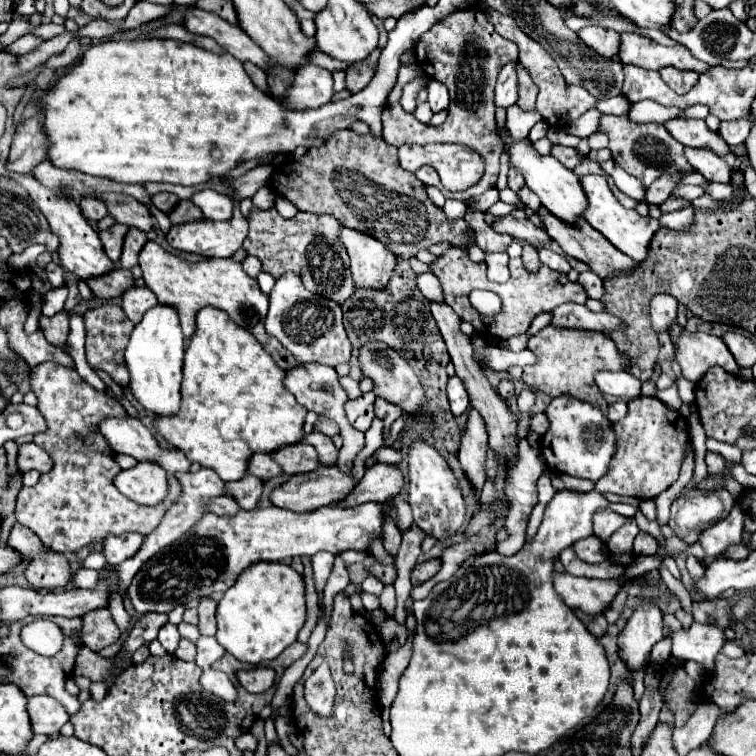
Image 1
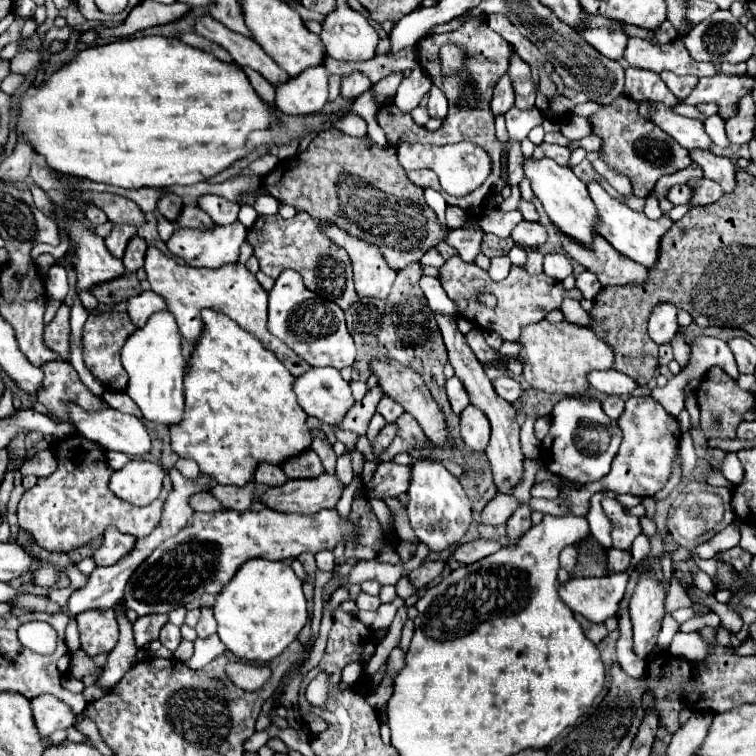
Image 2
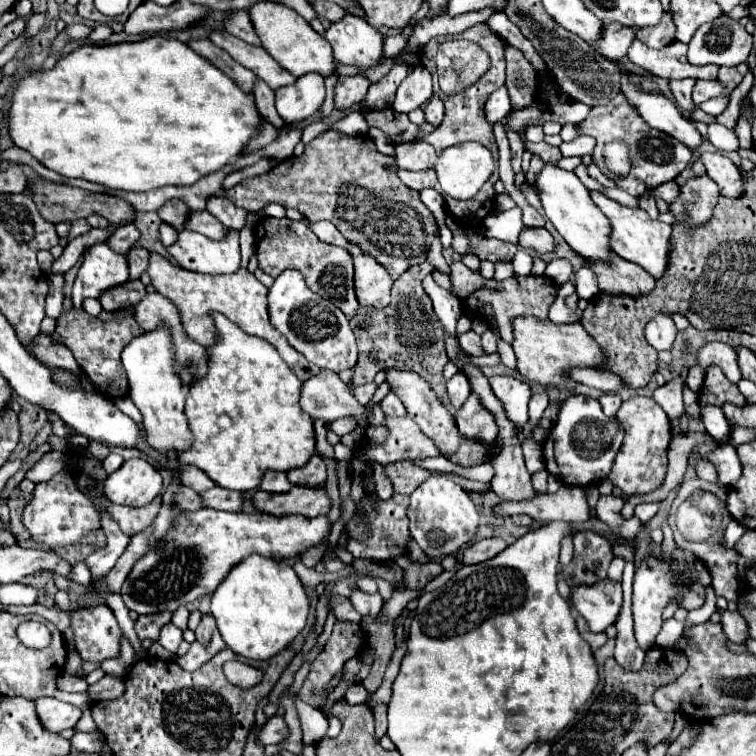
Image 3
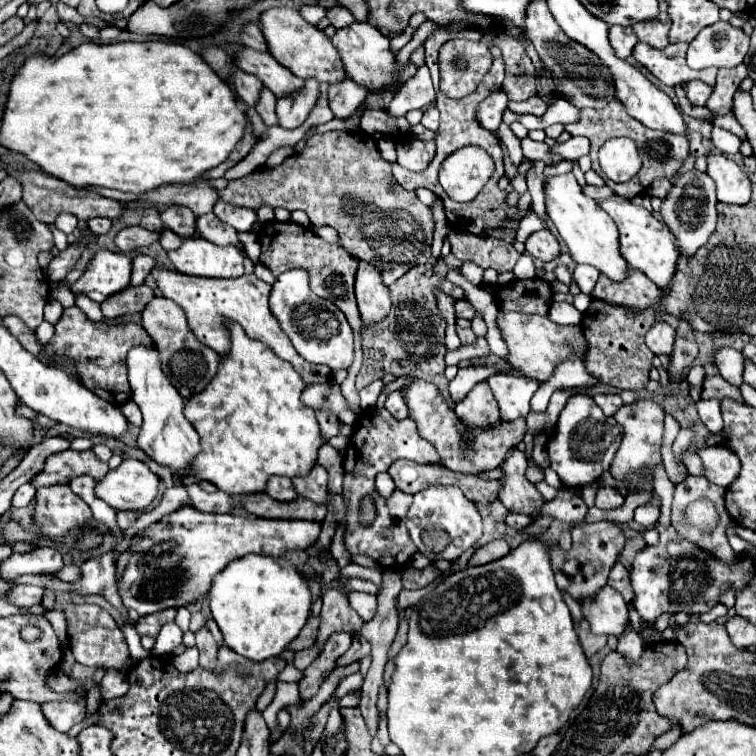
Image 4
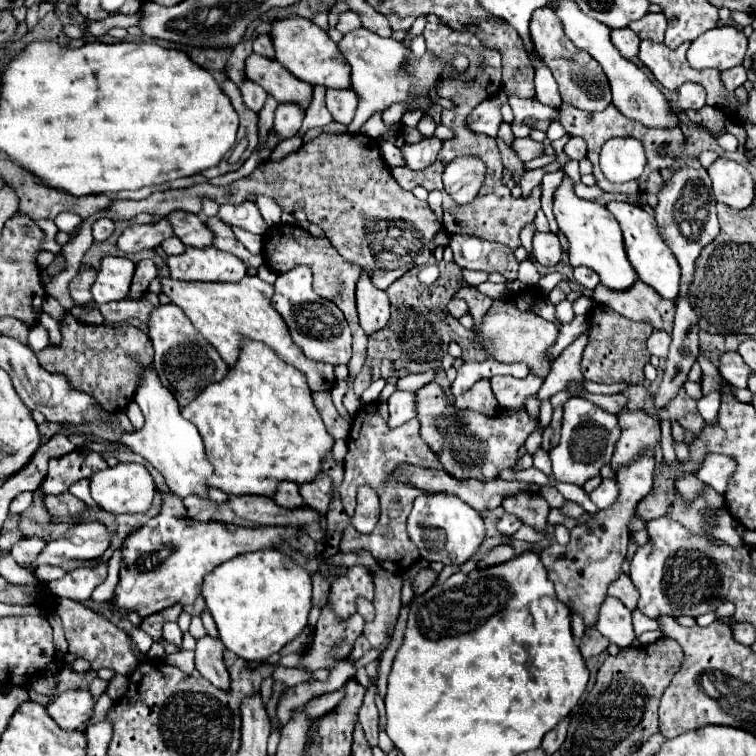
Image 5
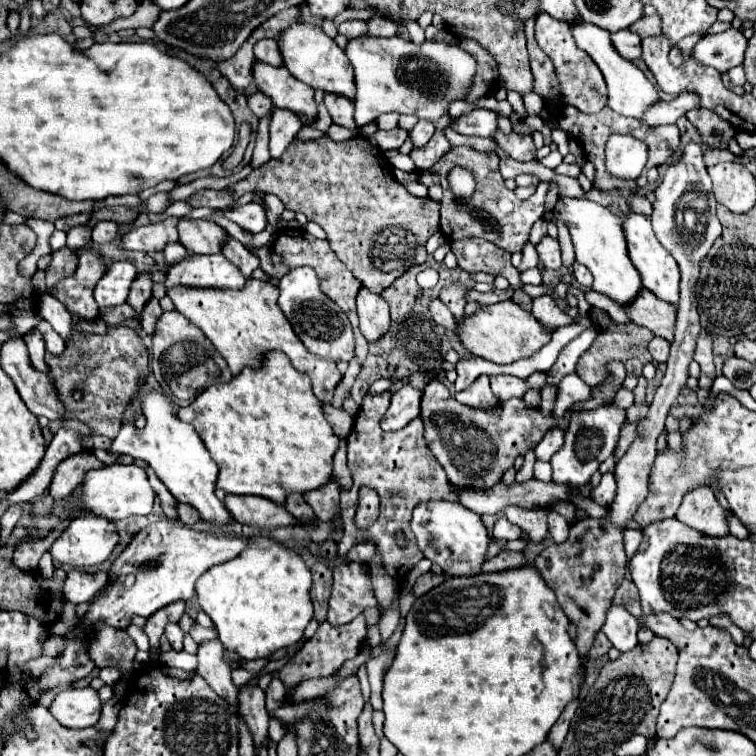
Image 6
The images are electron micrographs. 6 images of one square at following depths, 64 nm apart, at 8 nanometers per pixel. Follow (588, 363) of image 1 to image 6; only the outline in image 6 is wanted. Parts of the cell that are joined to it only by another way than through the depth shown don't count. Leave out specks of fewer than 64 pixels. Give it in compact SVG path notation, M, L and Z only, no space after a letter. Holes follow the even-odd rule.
M512 300L496 302L488 308L474 312L468 320L458 320L458 336L462 344L480 358L486 358L496 364L510 364L522 358L534 356L550 338L552 332L532 316L532 312L524 310L520 304Z

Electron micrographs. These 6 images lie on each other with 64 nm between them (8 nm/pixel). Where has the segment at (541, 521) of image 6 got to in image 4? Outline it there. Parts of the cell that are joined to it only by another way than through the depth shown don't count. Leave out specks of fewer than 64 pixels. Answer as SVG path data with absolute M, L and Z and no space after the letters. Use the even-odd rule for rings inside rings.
M512 448L504 462L500 464L502 478L498 498L510 512L528 514L532 518L538 516L538 510L544 502L542 494L534 488L534 484L526 478L526 456L522 450Z

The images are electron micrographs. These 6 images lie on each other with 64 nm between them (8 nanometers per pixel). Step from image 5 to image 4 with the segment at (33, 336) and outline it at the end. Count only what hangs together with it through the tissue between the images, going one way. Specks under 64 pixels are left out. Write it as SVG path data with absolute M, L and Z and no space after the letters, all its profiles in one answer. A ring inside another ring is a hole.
M44 320L44 322L36 328L36 336L38 336L38 342L40 342L40 344L46 344L46 342L54 336L54 326Z

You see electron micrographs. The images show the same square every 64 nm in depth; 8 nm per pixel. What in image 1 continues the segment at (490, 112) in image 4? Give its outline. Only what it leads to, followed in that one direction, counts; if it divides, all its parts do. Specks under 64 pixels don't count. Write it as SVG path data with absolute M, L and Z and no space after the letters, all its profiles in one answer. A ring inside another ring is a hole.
M516 60L502 66L496 82L496 106L512 106L518 100L518 74L516 74Z

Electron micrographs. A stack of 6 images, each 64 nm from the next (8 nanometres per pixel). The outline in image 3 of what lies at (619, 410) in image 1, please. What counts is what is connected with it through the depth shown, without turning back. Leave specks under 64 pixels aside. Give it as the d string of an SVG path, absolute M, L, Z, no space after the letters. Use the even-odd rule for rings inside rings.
M602 394L600 396L600 404L602 404L602 410L606 416L616 416L620 404L622 404L622 398L618 394Z

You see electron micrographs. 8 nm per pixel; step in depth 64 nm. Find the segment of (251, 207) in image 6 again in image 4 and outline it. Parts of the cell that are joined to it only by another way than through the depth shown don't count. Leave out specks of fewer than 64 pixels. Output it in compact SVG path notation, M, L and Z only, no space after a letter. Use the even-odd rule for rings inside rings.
M216 202L214 210L212 210L224 224L230 224L236 232L246 232L250 228L258 226L258 218L254 210L242 208L242 206L232 206L226 202Z

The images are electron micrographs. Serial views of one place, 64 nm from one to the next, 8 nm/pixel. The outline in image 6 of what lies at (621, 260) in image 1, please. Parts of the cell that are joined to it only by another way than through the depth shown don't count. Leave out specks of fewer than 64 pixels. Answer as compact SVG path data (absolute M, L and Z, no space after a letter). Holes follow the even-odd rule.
M642 288L640 294L636 294L636 302L632 302L632 306L622 306L622 310L628 314L628 318L634 324L646 326L656 336L662 336L668 342L672 342L674 320L676 320L674 304L664 302L664 300L656 298L648 288Z

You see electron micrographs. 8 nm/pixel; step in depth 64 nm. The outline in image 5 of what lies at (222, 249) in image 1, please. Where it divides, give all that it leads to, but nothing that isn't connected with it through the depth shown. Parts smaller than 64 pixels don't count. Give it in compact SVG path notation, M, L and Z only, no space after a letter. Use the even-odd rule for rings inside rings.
M214 246L204 250L186 248L178 256L166 258L170 276L178 280L202 280L202 282L236 282L246 274L244 262L232 254L224 254Z

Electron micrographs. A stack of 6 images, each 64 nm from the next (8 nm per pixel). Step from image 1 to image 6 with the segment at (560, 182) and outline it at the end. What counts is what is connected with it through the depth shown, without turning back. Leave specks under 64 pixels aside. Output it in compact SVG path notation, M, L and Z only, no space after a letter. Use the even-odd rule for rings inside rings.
M560 196L560 200L556 202L554 216L556 216L556 220L566 224L566 228L572 236L576 262L584 264L592 272L592 276L594 276L592 288L618 304L626 304L626 302L634 300L634 296L642 288L642 282L640 282L638 270L634 268L634 264L628 258L624 232L620 228L620 218L616 214L612 214L606 206L588 202L586 198L564 198L564 196Z

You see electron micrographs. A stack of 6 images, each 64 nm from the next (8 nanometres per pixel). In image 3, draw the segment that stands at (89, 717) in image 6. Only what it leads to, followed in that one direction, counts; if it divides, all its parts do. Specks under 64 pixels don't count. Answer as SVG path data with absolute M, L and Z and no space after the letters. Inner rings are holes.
M44 696L44 698L38 698L34 704L36 704L36 712L38 712L42 726L48 732L60 732L66 728L74 728L82 716L80 708L72 704L64 704L56 698Z

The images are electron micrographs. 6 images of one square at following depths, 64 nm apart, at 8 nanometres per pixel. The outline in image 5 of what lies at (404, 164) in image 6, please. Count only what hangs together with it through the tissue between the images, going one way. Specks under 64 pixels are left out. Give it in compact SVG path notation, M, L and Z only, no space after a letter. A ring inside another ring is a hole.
M390 140L380 142L380 152L388 166L404 166L404 158L400 156L400 150Z

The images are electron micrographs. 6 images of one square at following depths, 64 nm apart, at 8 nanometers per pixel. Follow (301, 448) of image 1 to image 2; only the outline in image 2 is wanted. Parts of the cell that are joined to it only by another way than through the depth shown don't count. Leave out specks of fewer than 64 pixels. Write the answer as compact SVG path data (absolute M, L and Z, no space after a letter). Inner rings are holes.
M312 448L304 450L304 454L298 454L296 458L288 458L288 462L284 462L282 470L286 472L288 478L314 478L320 472L324 472L322 462Z

